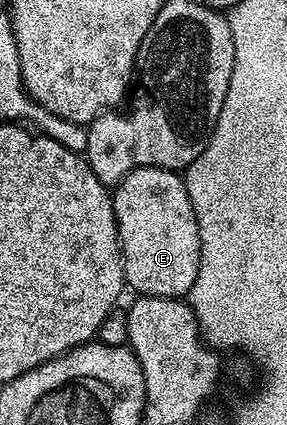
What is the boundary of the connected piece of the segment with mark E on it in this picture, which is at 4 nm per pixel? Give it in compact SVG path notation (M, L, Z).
M138 166L116 183L112 207L124 258L125 283L146 298L187 296L194 280L198 280L200 233L183 177L175 170Z

